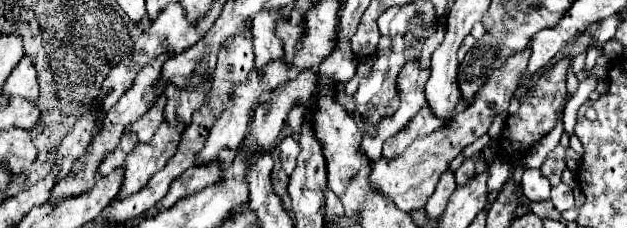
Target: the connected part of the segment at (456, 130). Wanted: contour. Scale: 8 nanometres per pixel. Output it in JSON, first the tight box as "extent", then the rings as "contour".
{"extent":[369,46,531,212],"contour":[[[529,46],[517,54],[511,54],[509,60],[497,68],[489,78],[487,82],[479,88],[473,104],[469,104],[461,114],[457,114],[457,120],[453,120],[453,124],[449,128],[441,128],[437,132],[433,132],[431,136],[425,136],[421,140],[415,140],[403,156],[399,156],[397,160],[379,160],[377,164],[373,164],[371,168],[371,174],[369,174],[369,180],[377,186],[377,190],[391,198],[395,202],[397,208],[401,208],[403,212],[413,212],[413,210],[421,210],[427,202],[427,198],[433,194],[435,190],[435,184],[439,180],[439,176],[447,170],[449,162],[471,142],[475,142],[477,138],[481,138],[493,118],[501,112],[505,112],[509,108],[509,100],[513,96],[513,92],[517,90],[519,86],[519,80],[521,76],[525,74],[527,70],[527,64],[529,64],[529,58],[531,58],[531,50]]]}

